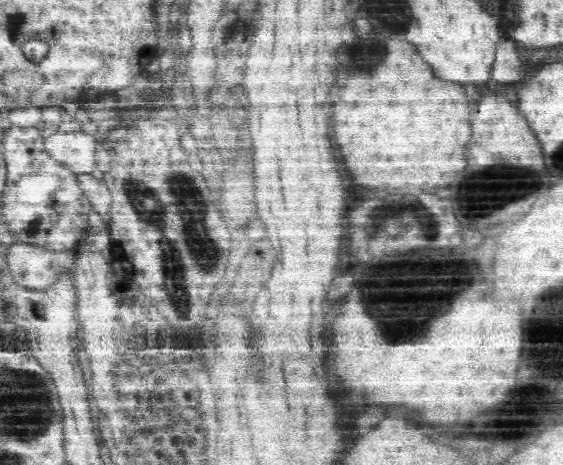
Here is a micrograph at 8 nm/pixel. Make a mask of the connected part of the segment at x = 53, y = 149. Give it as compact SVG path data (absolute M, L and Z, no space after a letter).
M48 127L46 134L52 134L45 138L48 154L58 162L68 164L70 170L74 170L76 174L88 174L96 170L96 166L102 168L105 165L105 160L96 162L96 158L102 156L96 156L98 140L92 136L89 129L66 132Z

